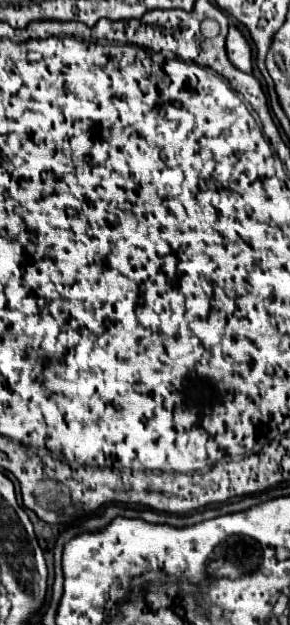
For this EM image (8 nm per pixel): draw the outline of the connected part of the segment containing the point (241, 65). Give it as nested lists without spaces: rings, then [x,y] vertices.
[[[231,26],[229,28],[229,34],[227,34],[227,54],[229,54],[229,60],[239,70],[251,74],[251,70],[253,70],[251,46],[249,46],[249,42],[245,40],[245,36],[235,26]]]

